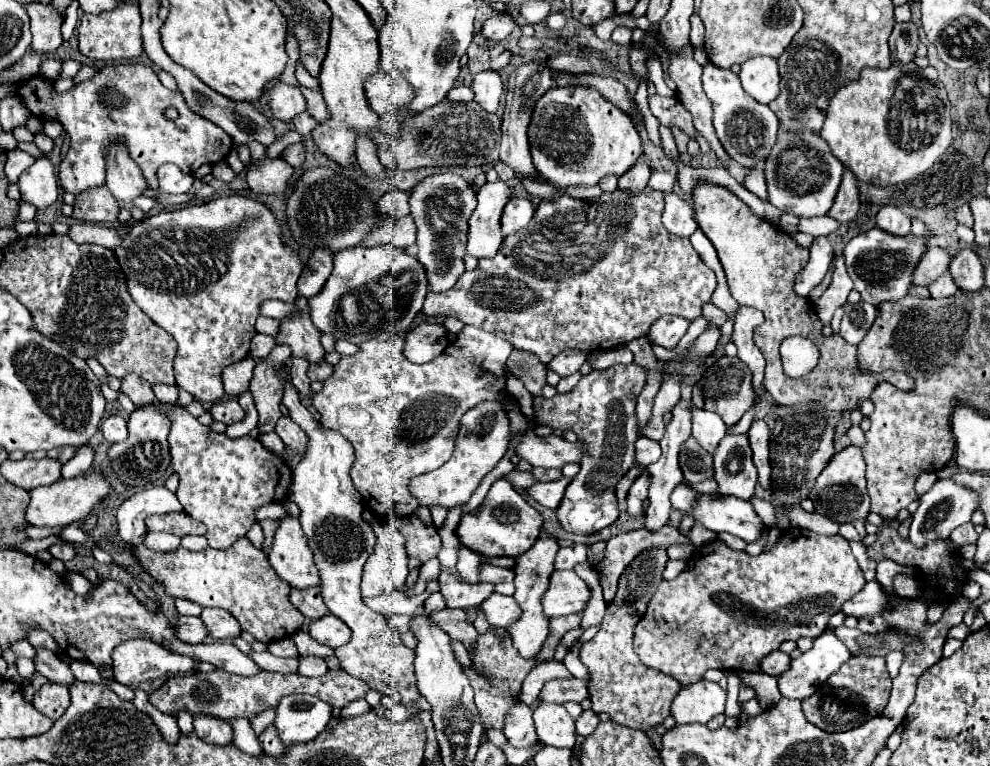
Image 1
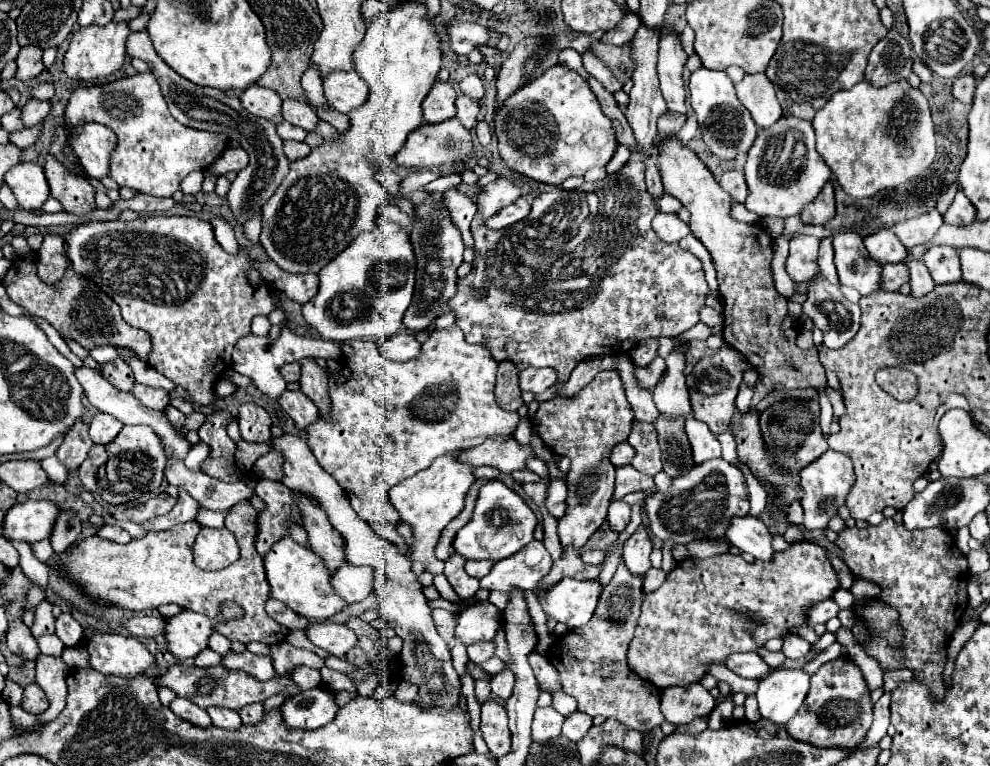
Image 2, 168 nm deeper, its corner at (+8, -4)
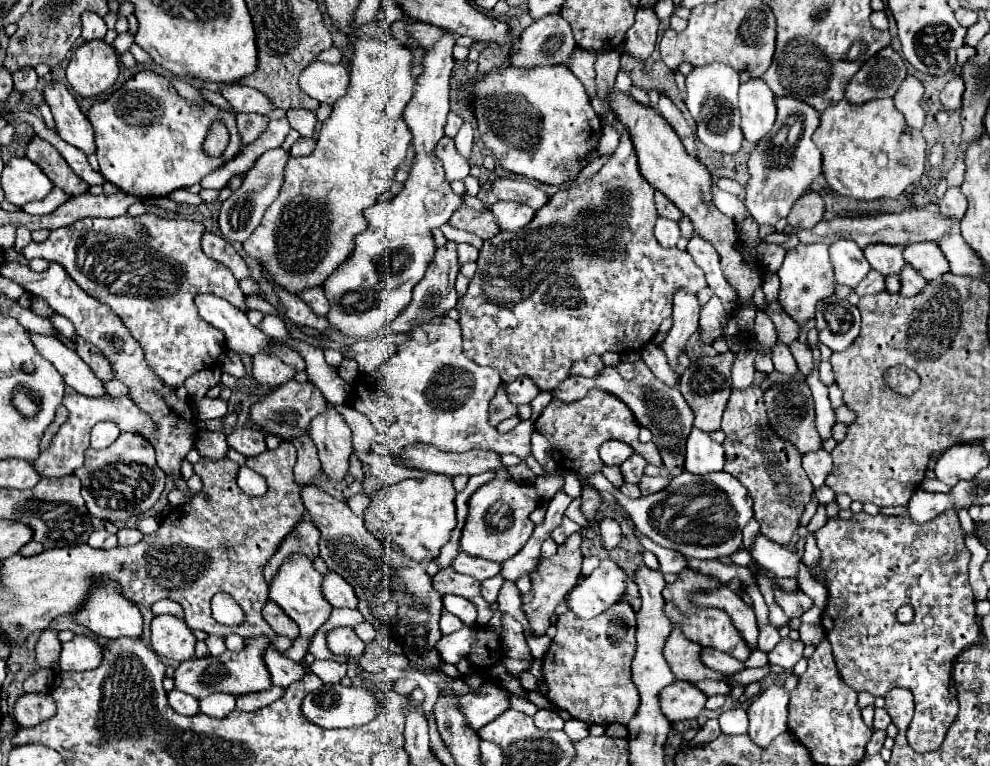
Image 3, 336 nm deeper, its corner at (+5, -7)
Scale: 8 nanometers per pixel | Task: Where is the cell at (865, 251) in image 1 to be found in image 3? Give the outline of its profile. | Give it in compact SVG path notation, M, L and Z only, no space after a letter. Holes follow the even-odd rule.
M838 240L830 246L830 260L834 266L834 278L848 288L856 288L866 274L870 272L870 264L864 258L862 248L852 240Z

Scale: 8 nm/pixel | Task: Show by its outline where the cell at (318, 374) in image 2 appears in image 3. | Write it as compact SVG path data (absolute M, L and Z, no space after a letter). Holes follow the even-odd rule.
M326 404L324 414L318 414L310 422L310 438L318 448L322 468L336 482L348 474L348 458L352 454L350 436L352 432L346 420L332 404Z

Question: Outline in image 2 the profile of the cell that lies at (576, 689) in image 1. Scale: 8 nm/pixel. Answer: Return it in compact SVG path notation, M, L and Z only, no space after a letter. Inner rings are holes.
M531 653L529 655L529 665L533 667L533 673L539 681L539 685L547 691L559 691L561 689L561 681L559 681L559 675L555 673L555 667L539 653Z

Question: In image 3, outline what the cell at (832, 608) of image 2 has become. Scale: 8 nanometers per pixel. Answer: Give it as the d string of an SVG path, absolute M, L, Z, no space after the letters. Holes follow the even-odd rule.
M774 590L774 600L776 600L776 604L784 610L784 614L786 614L790 620L802 618L802 614L814 606L812 598L806 596L804 592L798 592L798 594L778 594L778 592Z

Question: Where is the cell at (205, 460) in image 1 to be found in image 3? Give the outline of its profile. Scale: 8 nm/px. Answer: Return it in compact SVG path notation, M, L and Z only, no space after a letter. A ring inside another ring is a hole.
M32 334L32 338L34 346L38 346L38 352L56 366L56 370L64 376L66 384L74 388L74 392L96 400L106 400L108 392L102 380L96 378L96 374L90 370L90 366L86 366L86 362L82 362L78 354L74 354L58 338L42 334Z

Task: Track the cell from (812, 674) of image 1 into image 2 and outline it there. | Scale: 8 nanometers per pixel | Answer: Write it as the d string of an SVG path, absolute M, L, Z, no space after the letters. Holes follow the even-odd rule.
M775 669L767 673L759 681L759 689L755 693L761 719L785 725L803 705L809 679L811 675L801 669Z

